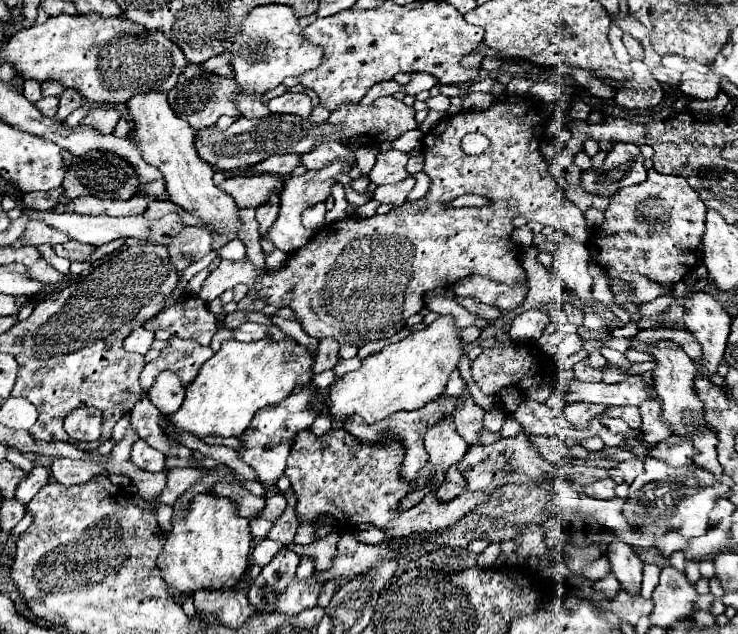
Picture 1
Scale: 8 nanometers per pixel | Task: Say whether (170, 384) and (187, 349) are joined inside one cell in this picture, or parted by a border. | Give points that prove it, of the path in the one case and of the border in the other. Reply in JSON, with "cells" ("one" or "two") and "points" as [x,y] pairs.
{"cells":"two","points":[[147,391],[152,387],[154,380],[164,370],[175,372],[185,387]]}

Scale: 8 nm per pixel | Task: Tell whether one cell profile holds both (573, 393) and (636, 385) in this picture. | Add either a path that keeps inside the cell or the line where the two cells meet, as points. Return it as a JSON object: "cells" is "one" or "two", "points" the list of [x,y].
{"cells":"one","points":[[605,391]]}

